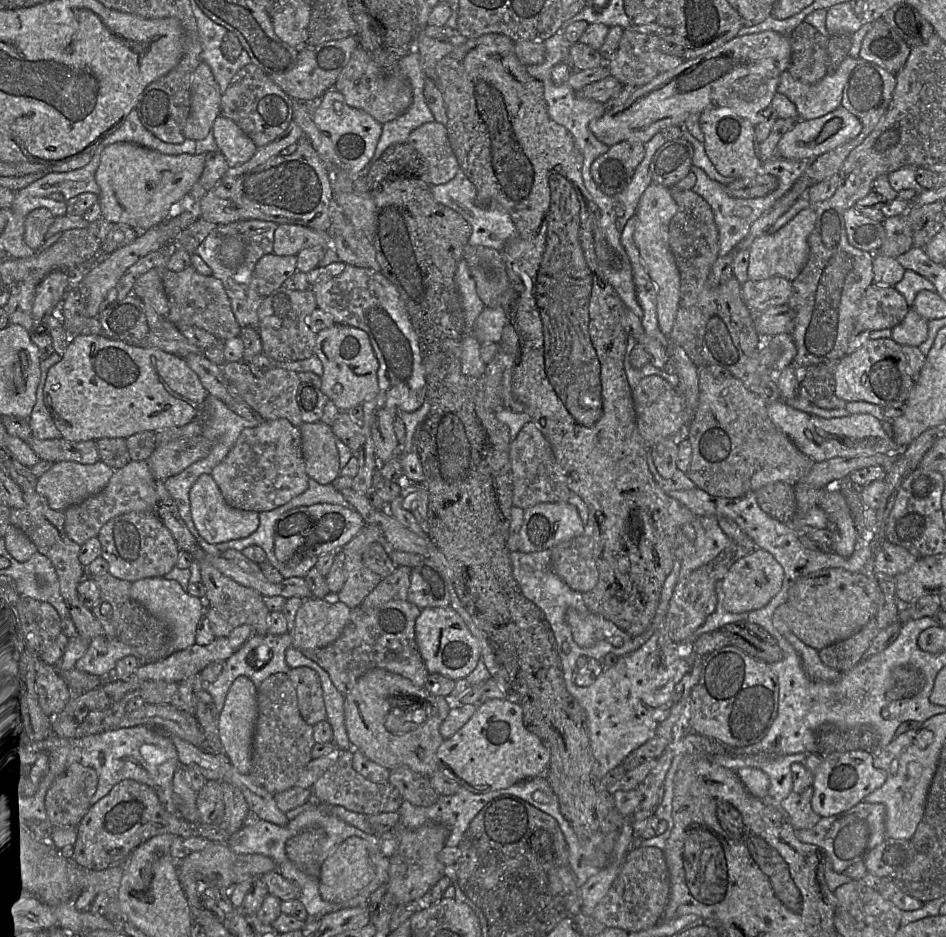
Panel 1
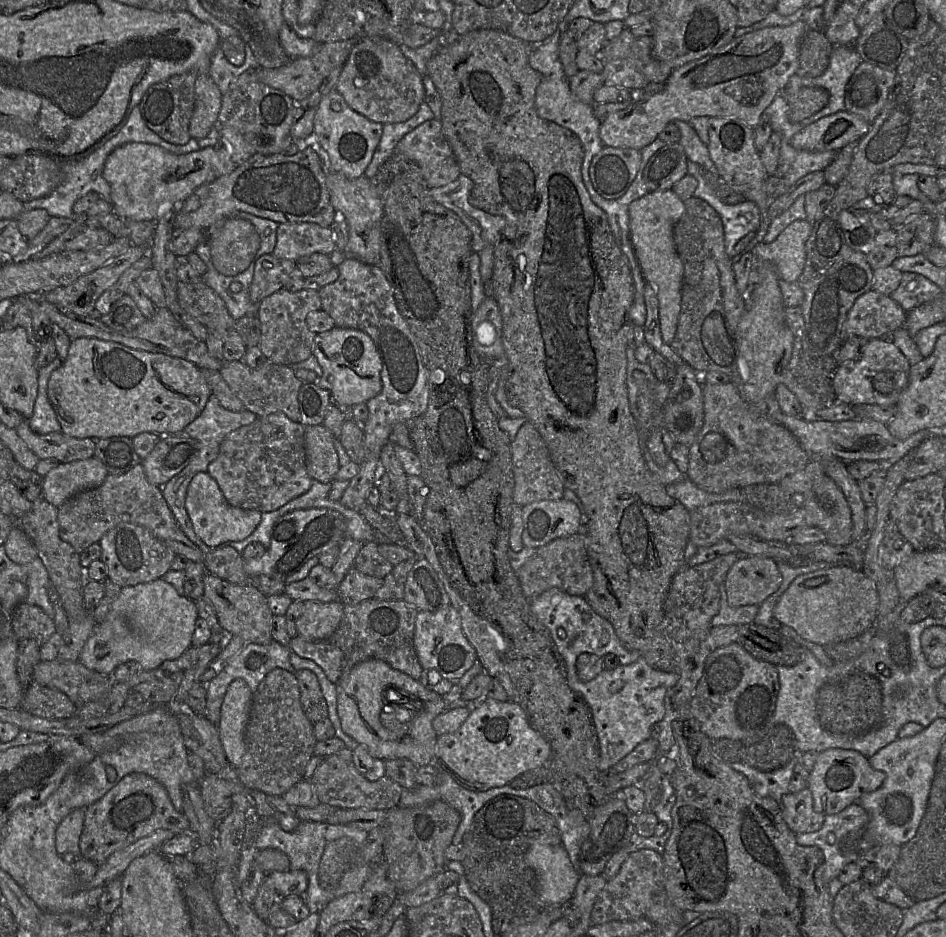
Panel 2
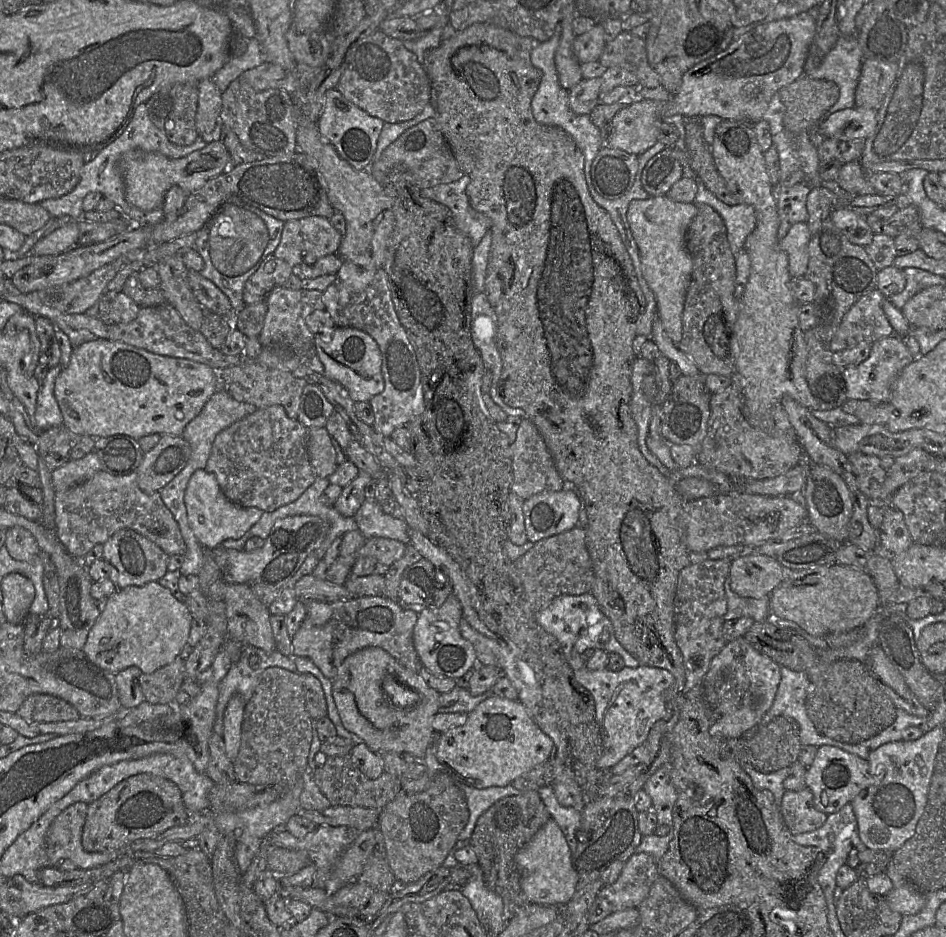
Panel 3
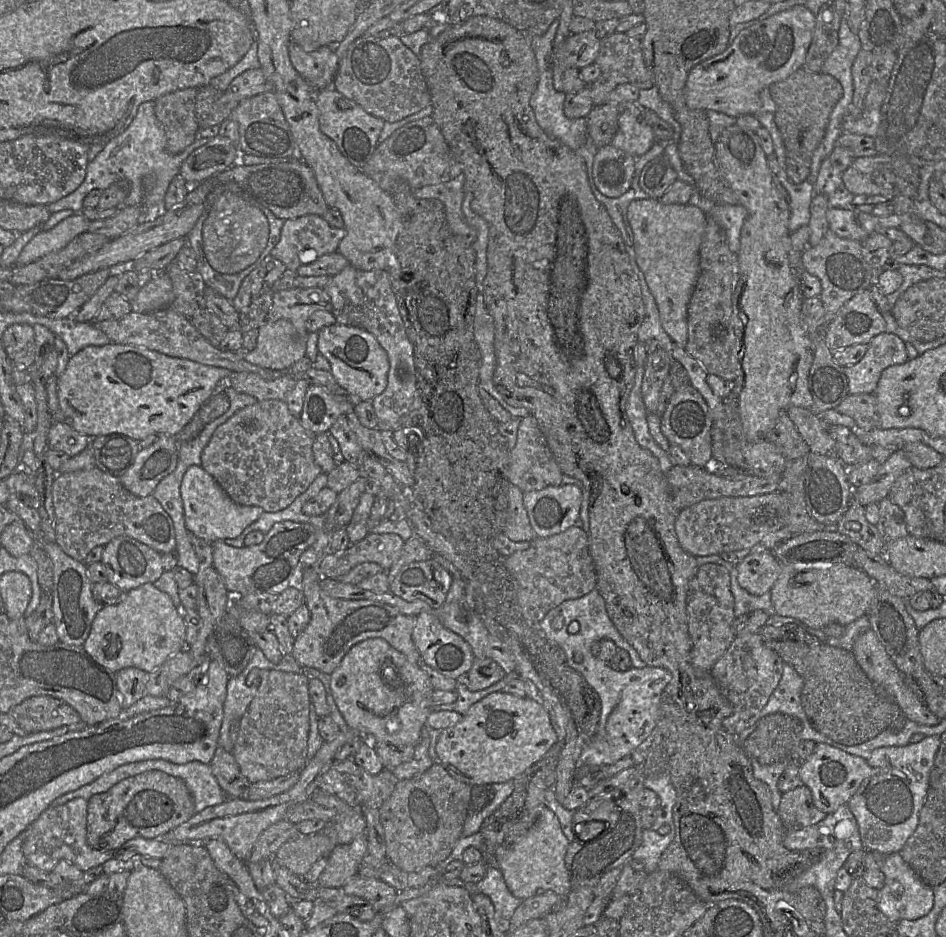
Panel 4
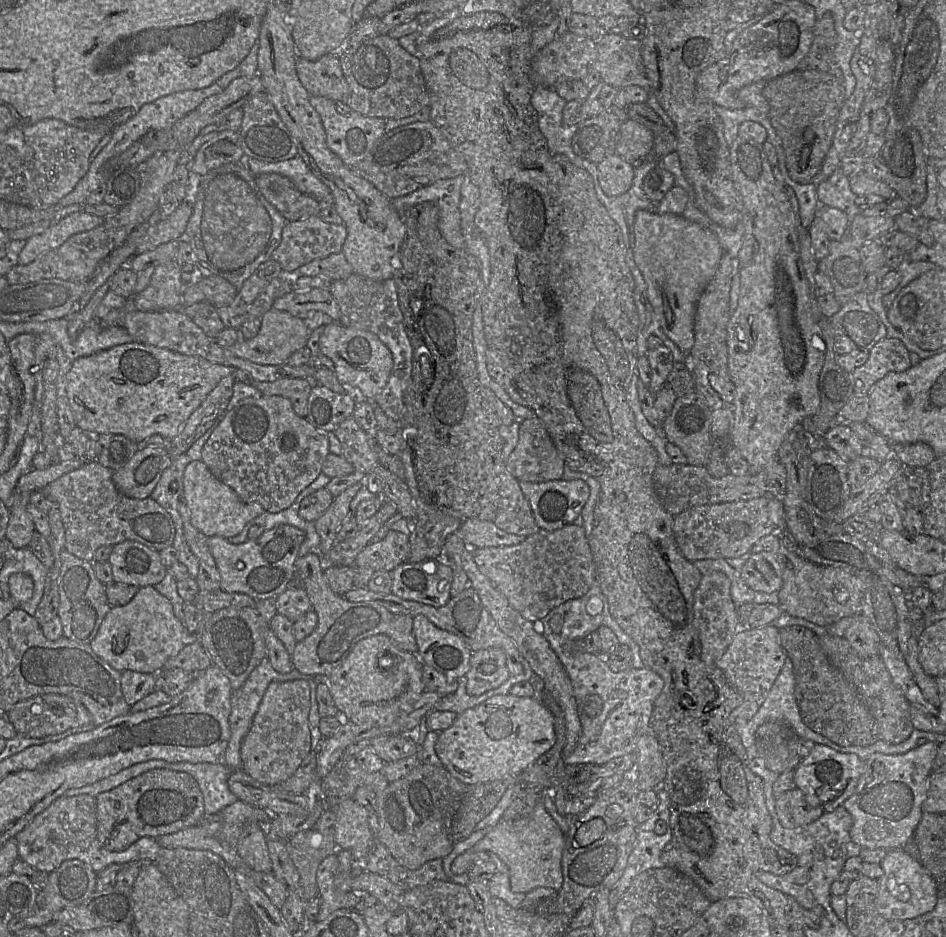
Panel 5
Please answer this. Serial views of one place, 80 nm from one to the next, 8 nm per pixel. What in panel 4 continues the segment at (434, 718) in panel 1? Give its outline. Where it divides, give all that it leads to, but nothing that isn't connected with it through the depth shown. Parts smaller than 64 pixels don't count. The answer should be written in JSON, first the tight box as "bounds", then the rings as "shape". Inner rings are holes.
{"bounds":[330,638,434,746],"shape":[[[369,638],[353,646],[345,655],[339,666],[330,675],[330,689],[335,704],[350,729],[357,731],[360,735],[362,735],[362,737],[371,741],[371,743],[383,742],[391,743],[394,745],[413,746],[418,744],[421,737],[421,731],[425,726],[427,726],[427,718],[431,712],[431,709],[429,708],[429,697],[434,691],[434,688],[422,670],[422,663],[414,663],[410,661],[403,653],[393,648],[383,638]]]}

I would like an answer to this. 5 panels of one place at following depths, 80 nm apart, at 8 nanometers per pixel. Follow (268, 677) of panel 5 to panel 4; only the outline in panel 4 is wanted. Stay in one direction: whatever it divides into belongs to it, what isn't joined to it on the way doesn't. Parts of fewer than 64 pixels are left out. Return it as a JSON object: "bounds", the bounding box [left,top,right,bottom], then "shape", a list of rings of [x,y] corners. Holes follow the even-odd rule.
{"bounds":[219,648,349,752],"shape":[[[258,648],[256,649],[255,653],[253,654],[251,660],[249,661],[248,665],[245,669],[237,676],[230,677],[227,682],[227,694],[226,699],[224,702],[224,715],[223,721],[220,728],[219,734],[219,745],[222,746],[227,752],[231,752],[233,750],[233,740],[232,740],[232,728],[236,723],[239,723],[240,719],[244,715],[245,711],[249,707],[250,703],[252,702],[253,698],[255,697],[258,687],[260,686],[261,682],[261,675],[260,669],[263,670],[277,670],[283,672],[292,672],[295,674],[302,673],[305,675],[308,680],[310,678],[319,679],[325,687],[326,691],[326,698],[327,702],[330,706],[330,716],[334,720],[334,722],[338,725],[340,731],[346,731],[349,729],[348,725],[346,724],[344,718],[340,714],[335,701],[333,699],[331,689],[330,689],[330,675],[325,674],[315,668],[309,667],[301,667],[293,657],[284,656],[283,659],[279,663],[272,663],[270,662],[264,655],[264,653]]]}

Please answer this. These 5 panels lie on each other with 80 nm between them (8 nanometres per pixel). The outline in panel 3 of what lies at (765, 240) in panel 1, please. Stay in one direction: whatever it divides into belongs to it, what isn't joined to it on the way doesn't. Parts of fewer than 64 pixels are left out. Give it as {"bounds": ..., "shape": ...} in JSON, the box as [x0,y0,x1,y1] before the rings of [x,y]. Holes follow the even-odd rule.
{"bounds":[779,222,811,278],"shape":[[[798,222],[779,241],[780,249],[788,256],[788,270],[792,278],[803,277],[806,273],[809,261],[808,244],[811,237],[807,223]]]}

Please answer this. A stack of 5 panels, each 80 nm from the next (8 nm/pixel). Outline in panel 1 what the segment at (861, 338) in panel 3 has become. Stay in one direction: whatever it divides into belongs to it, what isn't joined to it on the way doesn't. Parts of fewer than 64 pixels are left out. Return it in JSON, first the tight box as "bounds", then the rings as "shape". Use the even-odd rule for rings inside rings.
{"bounds":[857,283,910,331],"shape":[[[873,283],[865,291],[857,317],[857,327],[877,331],[893,329],[905,319],[910,307],[894,287]]]}

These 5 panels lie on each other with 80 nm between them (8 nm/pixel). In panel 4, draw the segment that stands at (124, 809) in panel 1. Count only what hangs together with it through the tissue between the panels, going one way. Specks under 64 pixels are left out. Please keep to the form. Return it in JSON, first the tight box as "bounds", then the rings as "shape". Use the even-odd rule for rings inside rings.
{"bounds":[87,770,195,850],"shape":[[[159,770],[143,772],[88,800],[87,842],[96,850],[116,850],[135,838],[159,838],[195,813],[194,799],[182,779]]]}

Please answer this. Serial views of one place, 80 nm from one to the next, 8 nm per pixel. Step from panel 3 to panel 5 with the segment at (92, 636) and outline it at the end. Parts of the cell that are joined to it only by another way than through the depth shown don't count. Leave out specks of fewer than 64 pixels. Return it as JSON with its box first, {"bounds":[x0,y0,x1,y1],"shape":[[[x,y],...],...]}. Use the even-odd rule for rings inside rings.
{"bounds":[89,585,189,674],"shape":[[[147,585],[139,588],[129,603],[108,611],[89,645],[99,657],[120,672],[128,669],[157,674],[168,659],[184,648],[189,635],[185,625],[175,616],[169,599],[154,586]]]}

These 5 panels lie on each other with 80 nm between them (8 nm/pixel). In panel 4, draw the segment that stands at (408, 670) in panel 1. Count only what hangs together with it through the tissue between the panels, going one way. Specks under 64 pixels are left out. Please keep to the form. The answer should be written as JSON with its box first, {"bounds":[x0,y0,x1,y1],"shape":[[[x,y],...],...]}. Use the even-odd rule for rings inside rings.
{"bounds":[291,565,420,675],"shape":[[[317,565],[304,567],[299,574],[299,587],[310,611],[306,628],[294,638],[291,656],[301,667],[315,668],[331,675],[345,655],[357,643],[369,638],[383,638],[410,661],[420,662],[420,655],[412,640],[416,616],[400,613],[396,608],[376,600],[347,600],[327,595],[320,586],[322,575]]]}

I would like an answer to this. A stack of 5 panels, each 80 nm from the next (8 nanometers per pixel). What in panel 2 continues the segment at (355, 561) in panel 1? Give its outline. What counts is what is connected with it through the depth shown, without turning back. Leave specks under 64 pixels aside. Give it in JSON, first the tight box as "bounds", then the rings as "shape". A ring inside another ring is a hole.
{"bounds":[337,567,383,605],"shape":[[[352,567],[337,586],[338,600],[344,605],[358,604],[374,597],[383,579],[369,576]]]}

